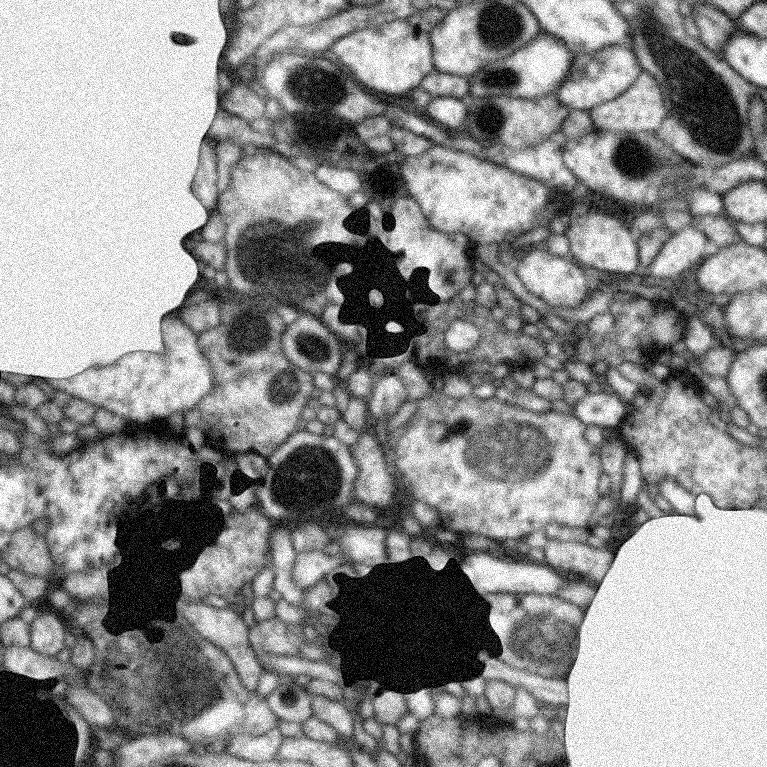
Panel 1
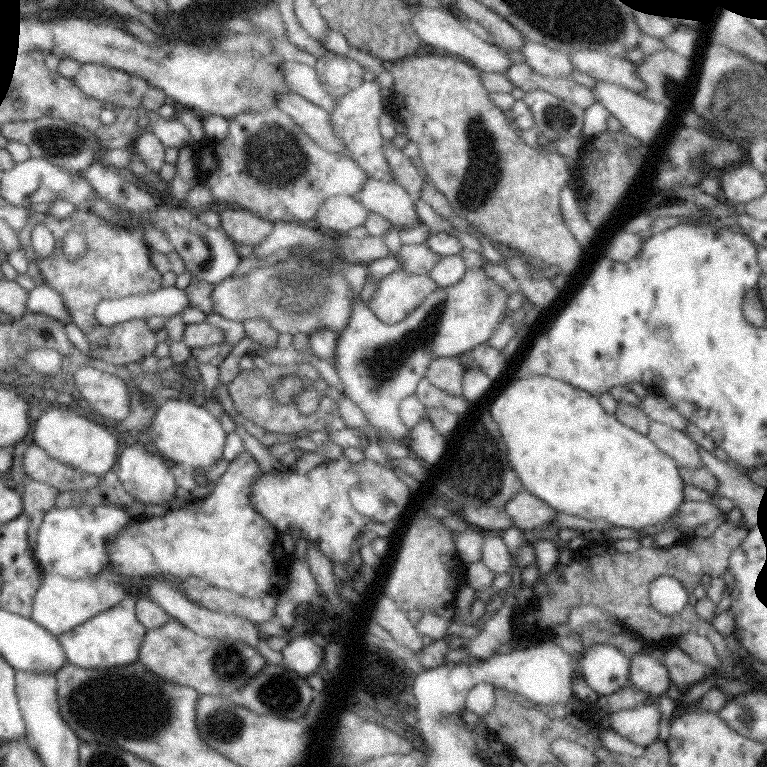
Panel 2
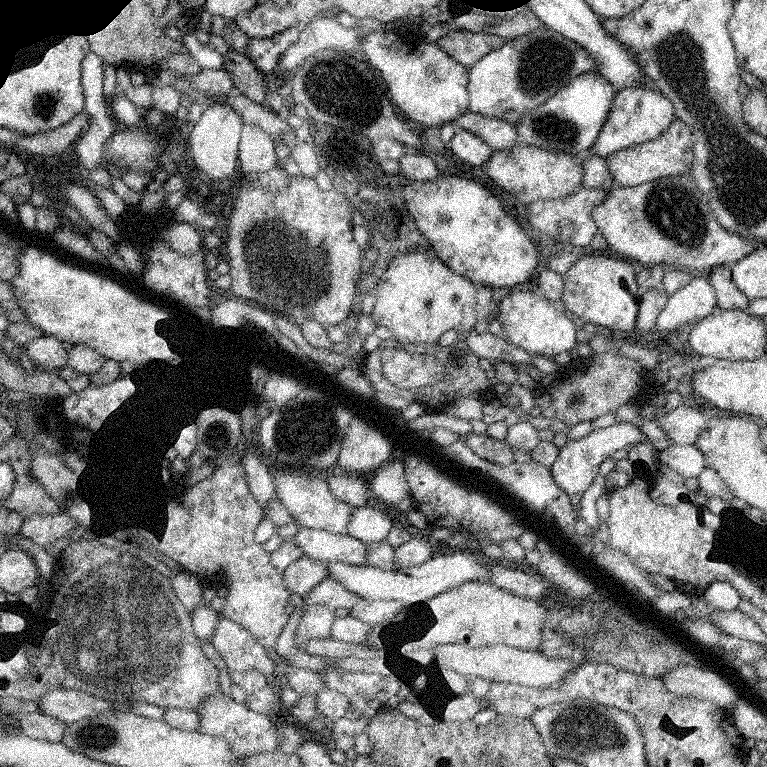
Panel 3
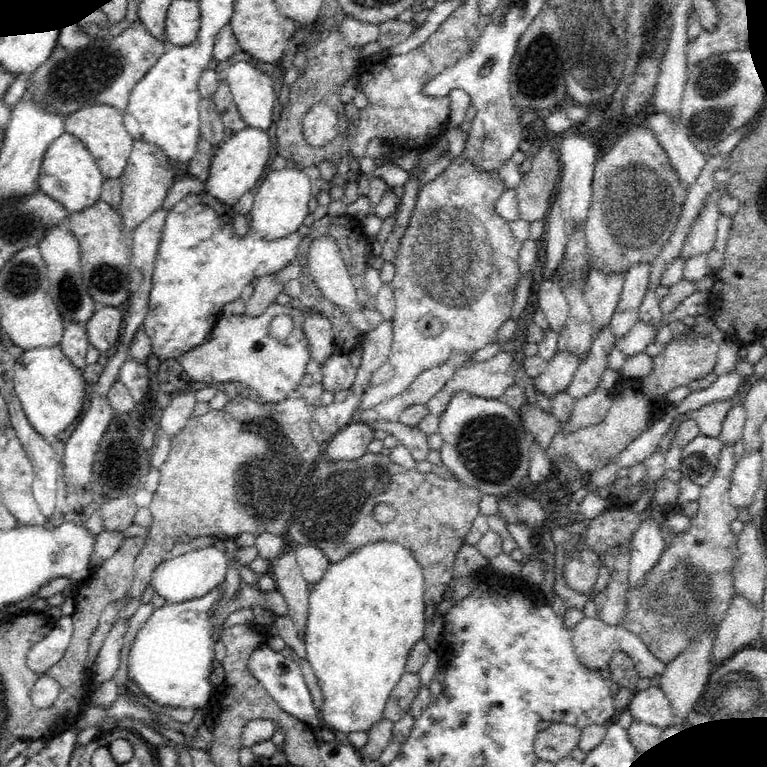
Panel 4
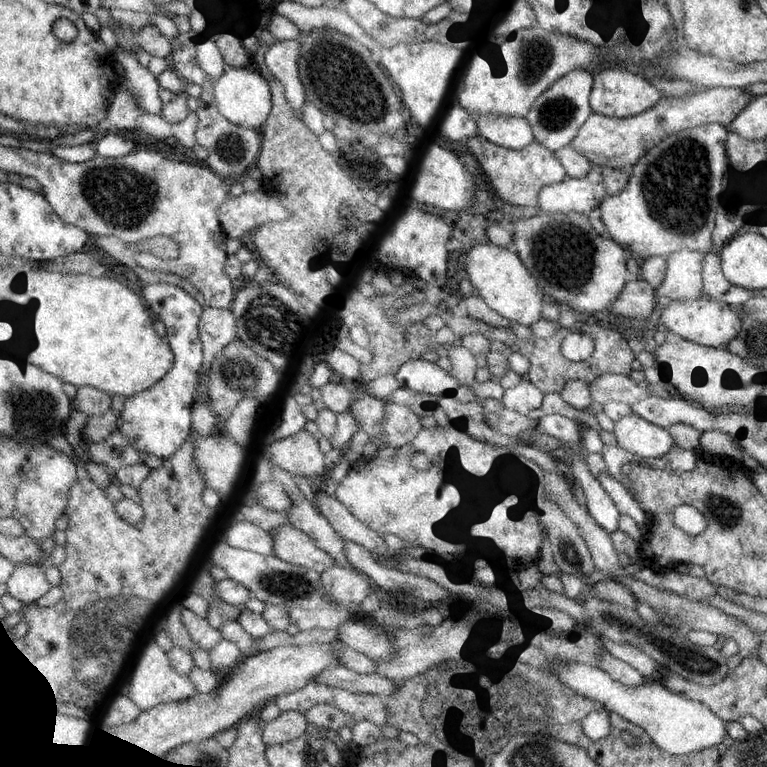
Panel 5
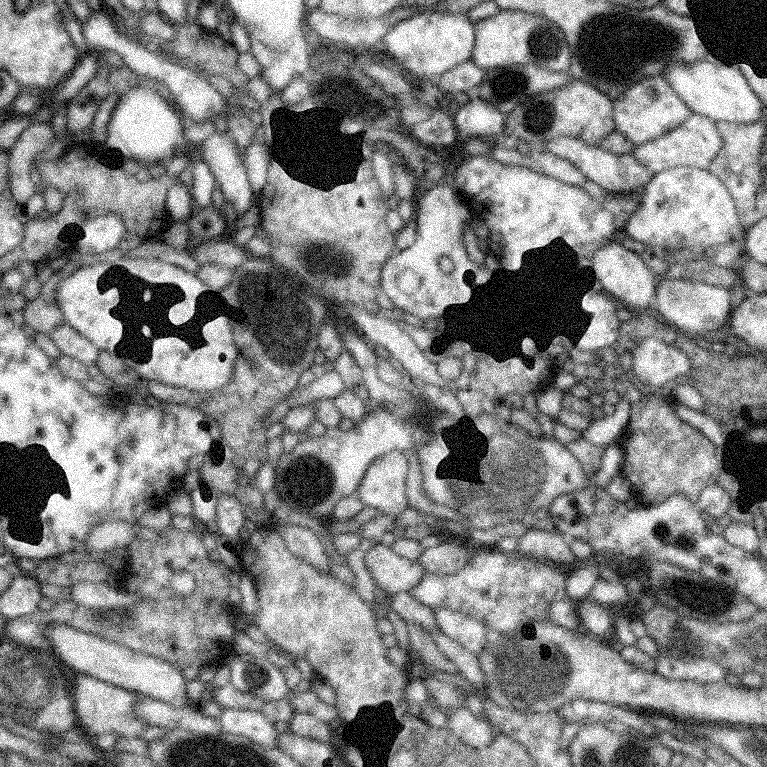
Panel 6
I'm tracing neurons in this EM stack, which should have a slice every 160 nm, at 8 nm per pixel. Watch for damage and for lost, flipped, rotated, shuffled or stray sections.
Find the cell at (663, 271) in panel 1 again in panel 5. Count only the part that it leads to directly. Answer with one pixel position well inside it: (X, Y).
(682, 281)

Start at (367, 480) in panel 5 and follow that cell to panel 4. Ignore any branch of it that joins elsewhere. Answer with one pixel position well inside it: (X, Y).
(459, 260)

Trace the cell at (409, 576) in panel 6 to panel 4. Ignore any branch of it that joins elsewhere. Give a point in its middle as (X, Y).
(554, 377)

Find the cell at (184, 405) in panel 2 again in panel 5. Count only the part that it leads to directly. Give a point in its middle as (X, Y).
(500, 279)

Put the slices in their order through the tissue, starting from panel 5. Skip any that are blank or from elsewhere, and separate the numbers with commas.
5, 3, 1, 4, 6, 2

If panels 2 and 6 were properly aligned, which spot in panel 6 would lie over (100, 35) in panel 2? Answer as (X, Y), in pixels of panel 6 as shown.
(699, 707)

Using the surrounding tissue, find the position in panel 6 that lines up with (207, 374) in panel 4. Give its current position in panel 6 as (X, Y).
(423, 211)

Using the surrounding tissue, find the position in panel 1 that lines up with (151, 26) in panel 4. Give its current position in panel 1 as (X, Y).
(747, 161)

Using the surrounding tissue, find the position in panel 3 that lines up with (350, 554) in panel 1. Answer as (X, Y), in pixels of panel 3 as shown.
(337, 530)

